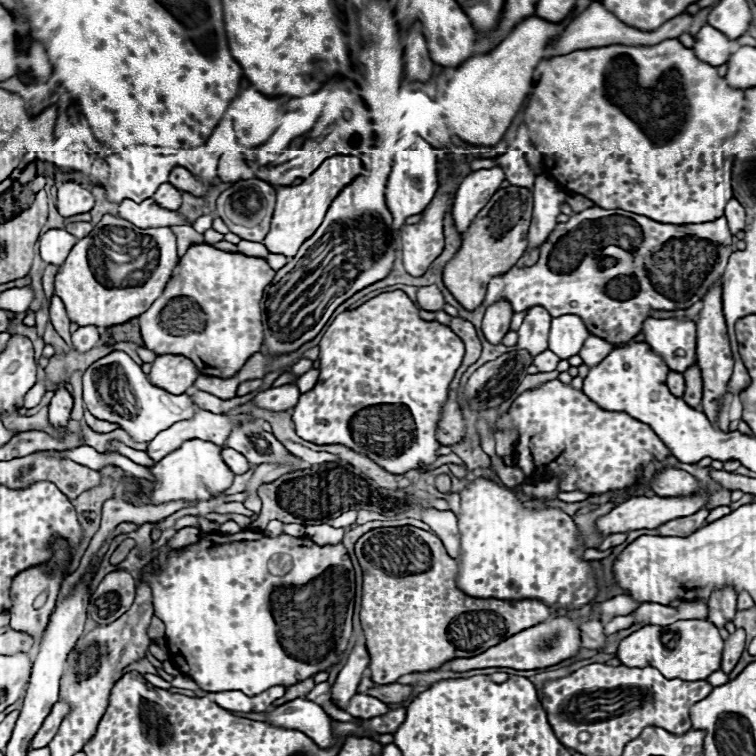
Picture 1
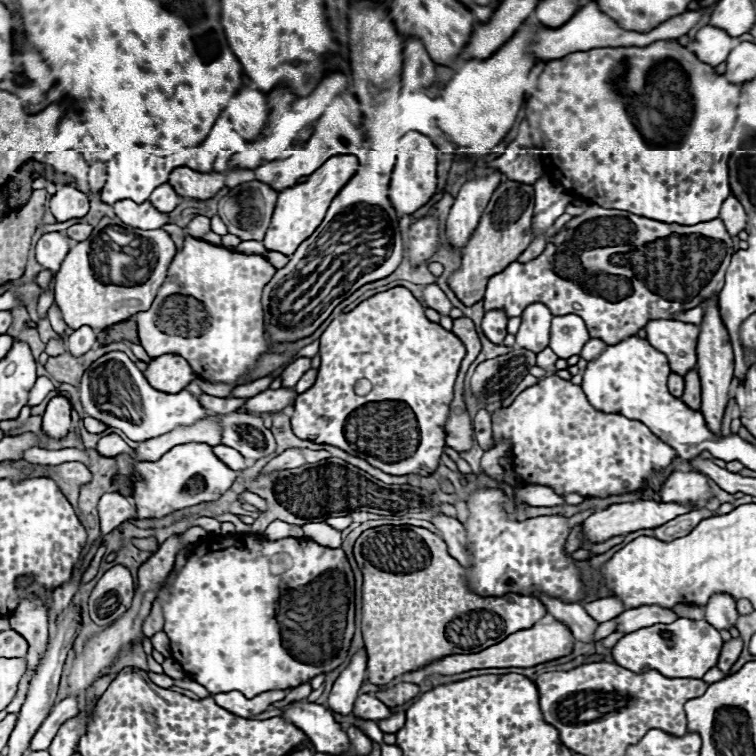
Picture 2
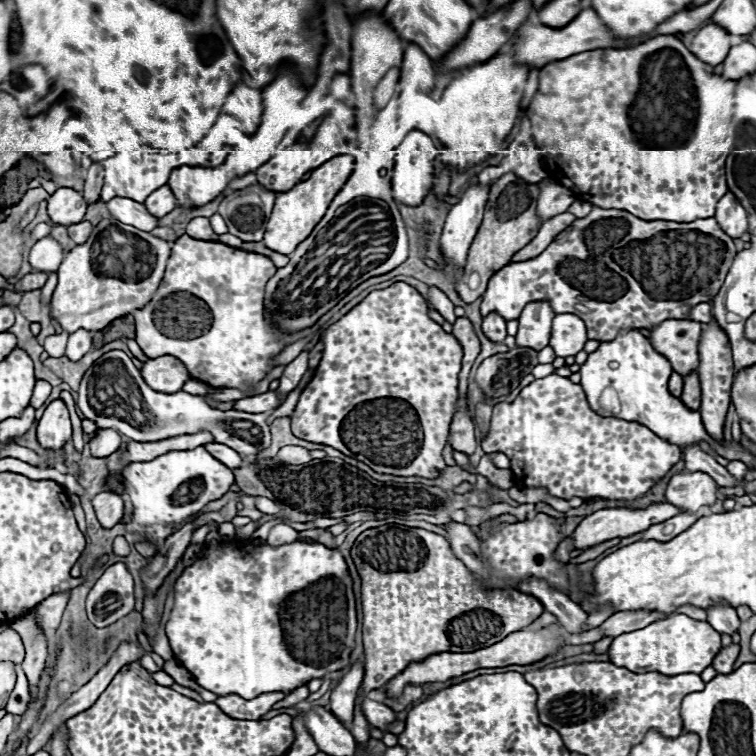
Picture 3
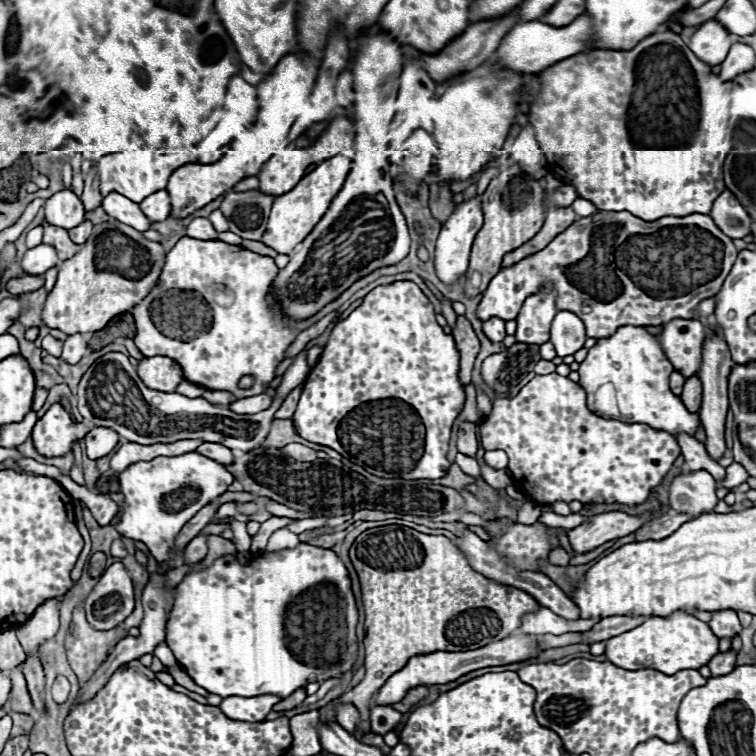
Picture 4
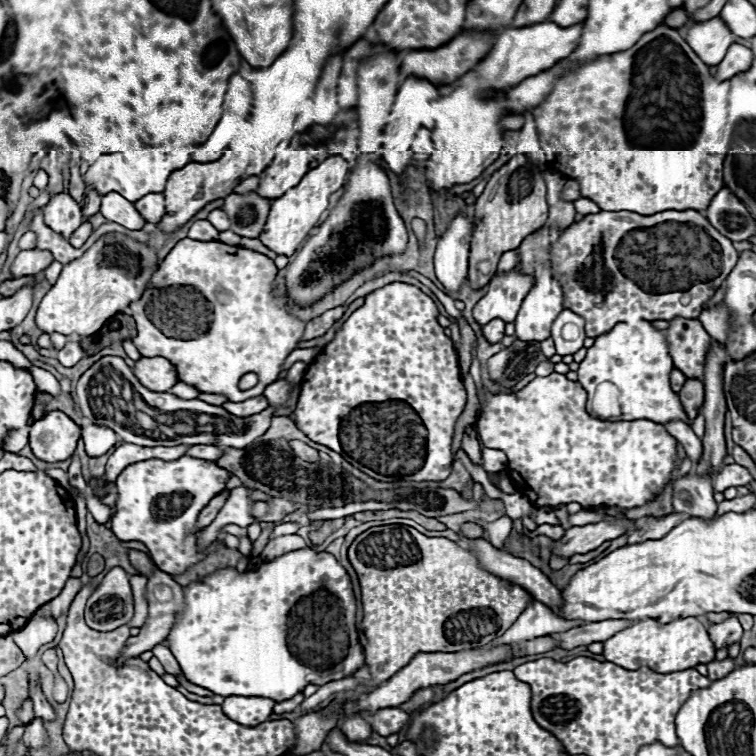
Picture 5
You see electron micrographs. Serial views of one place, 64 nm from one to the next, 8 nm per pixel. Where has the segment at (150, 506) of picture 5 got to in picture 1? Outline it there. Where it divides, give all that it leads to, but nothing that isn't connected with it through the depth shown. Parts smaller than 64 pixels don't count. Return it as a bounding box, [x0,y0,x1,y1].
[142,438,234,504]

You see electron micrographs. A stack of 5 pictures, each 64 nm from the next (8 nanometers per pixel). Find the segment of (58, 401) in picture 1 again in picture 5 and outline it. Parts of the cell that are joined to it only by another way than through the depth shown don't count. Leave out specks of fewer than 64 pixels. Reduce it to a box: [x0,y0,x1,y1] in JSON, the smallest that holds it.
[30,410,80,462]

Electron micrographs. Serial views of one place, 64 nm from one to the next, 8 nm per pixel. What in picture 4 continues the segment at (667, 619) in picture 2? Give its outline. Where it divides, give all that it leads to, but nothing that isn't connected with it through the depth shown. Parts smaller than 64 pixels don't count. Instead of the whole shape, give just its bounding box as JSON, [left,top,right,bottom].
[584,616,650,642]

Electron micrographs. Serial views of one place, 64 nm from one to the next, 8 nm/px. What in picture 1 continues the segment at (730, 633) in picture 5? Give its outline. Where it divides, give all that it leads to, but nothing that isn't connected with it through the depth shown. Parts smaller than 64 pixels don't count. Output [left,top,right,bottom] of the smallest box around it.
[708,588,738,628]

